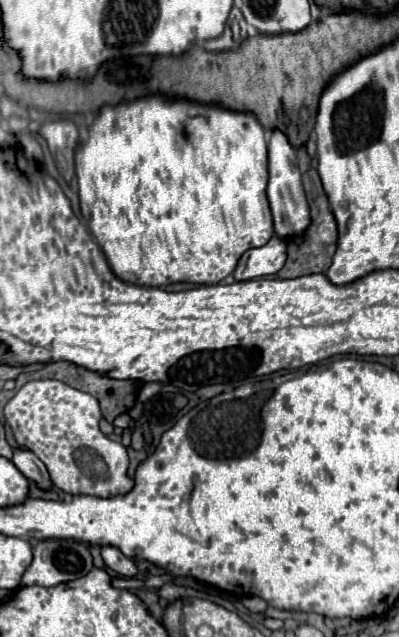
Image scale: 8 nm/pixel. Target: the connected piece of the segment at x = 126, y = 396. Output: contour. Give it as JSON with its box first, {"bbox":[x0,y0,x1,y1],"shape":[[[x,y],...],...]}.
{"bbox":[16,361,140,423],"shape":[[[56,361],[56,363],[48,363],[44,365],[42,369],[38,371],[30,371],[30,373],[22,373],[18,375],[16,379],[16,389],[20,389],[24,383],[32,381],[32,379],[58,379],[58,381],[64,381],[68,383],[70,387],[74,389],[80,389],[80,391],[86,391],[90,393],[92,397],[98,399],[100,403],[100,409],[102,409],[102,415],[106,415],[106,419],[112,423],[120,413],[126,413],[128,407],[132,407],[136,403],[136,395],[140,391],[140,381],[112,381],[110,377],[104,377],[102,373],[92,373],[90,369],[80,369],[78,365],[72,365],[70,361]]]}

